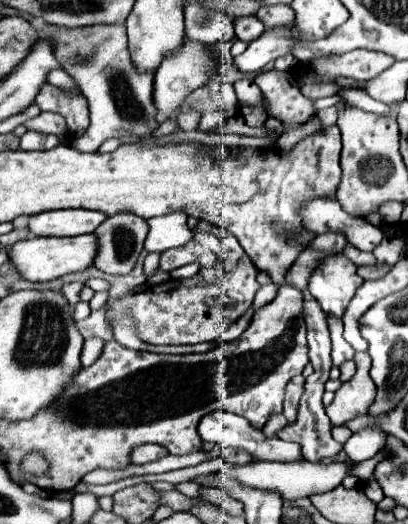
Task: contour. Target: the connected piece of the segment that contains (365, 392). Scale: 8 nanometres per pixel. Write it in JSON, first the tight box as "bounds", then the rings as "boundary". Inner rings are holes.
{"bounds":[326,352,376,426],"boundary":[[[356,352],[356,374],[352,380],[344,382],[336,390],[336,398],[330,406],[326,406],[326,414],[332,420],[334,426],[346,424],[348,420],[368,414],[370,406],[374,404],[376,396],[376,384],[370,378],[370,356],[368,352]]]}

